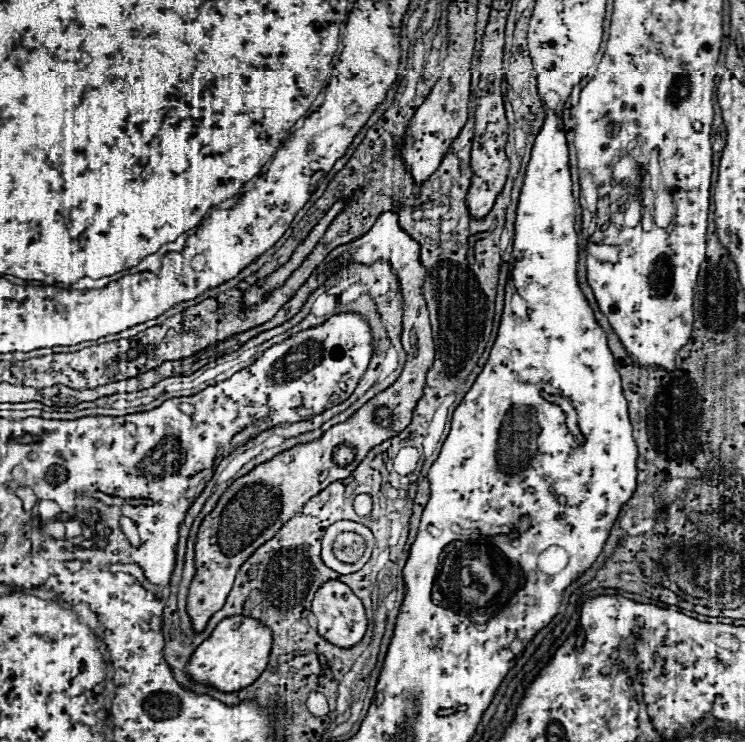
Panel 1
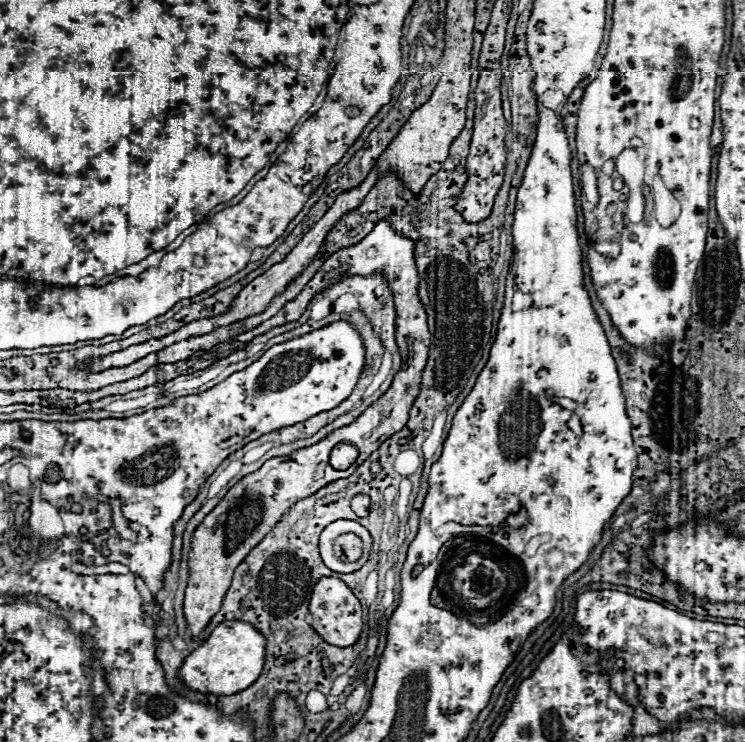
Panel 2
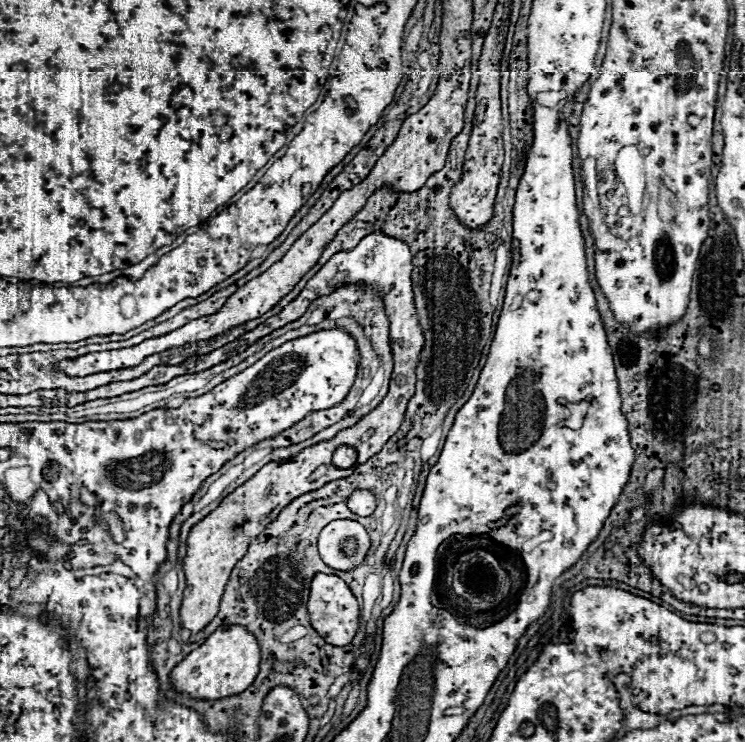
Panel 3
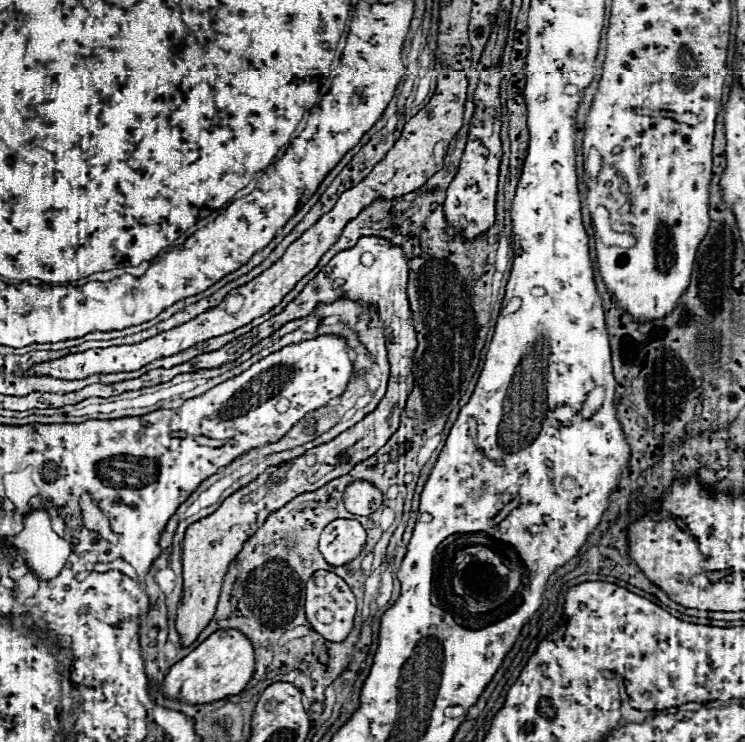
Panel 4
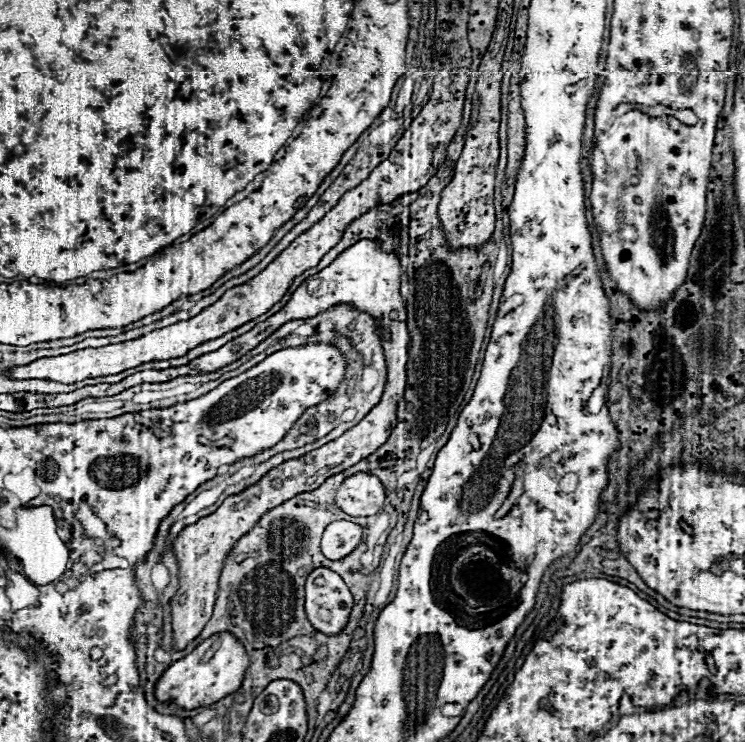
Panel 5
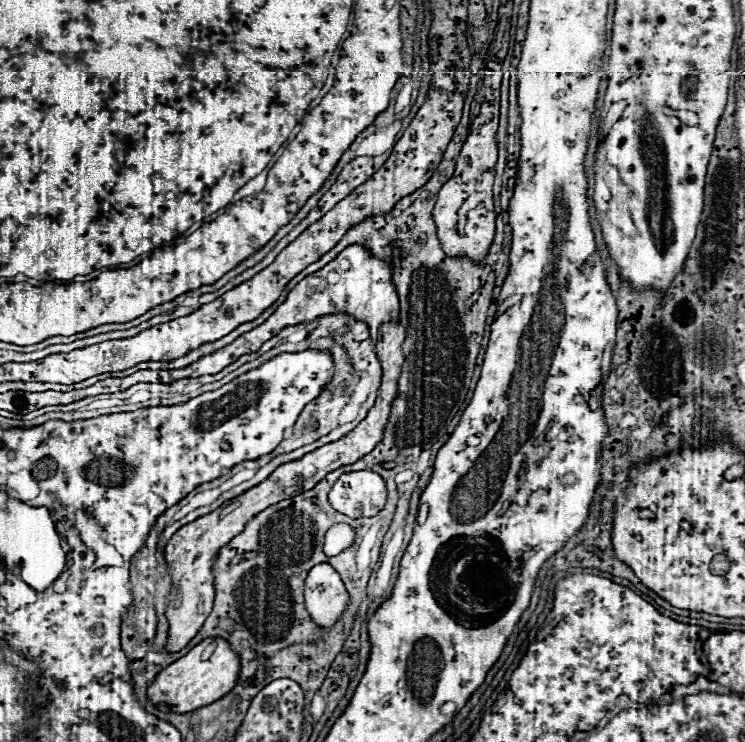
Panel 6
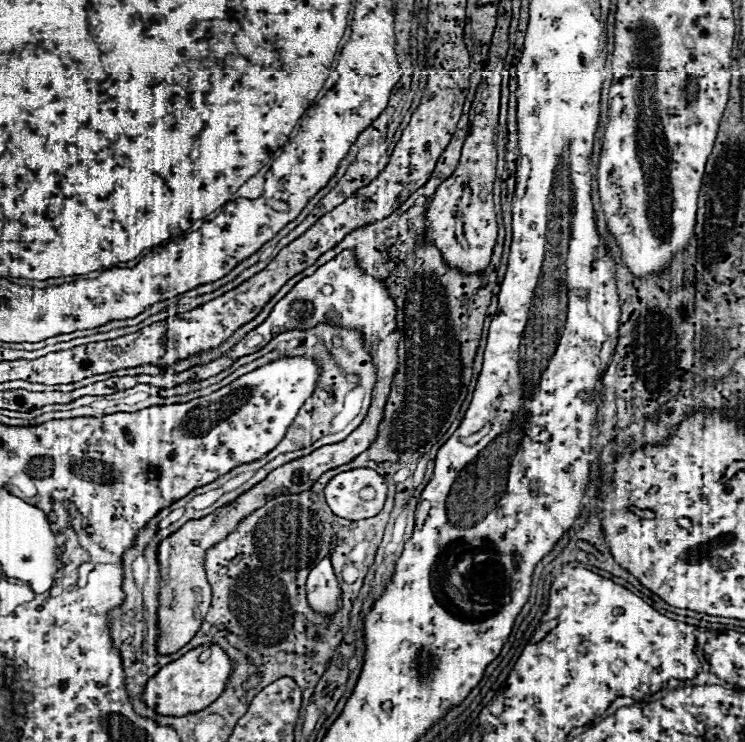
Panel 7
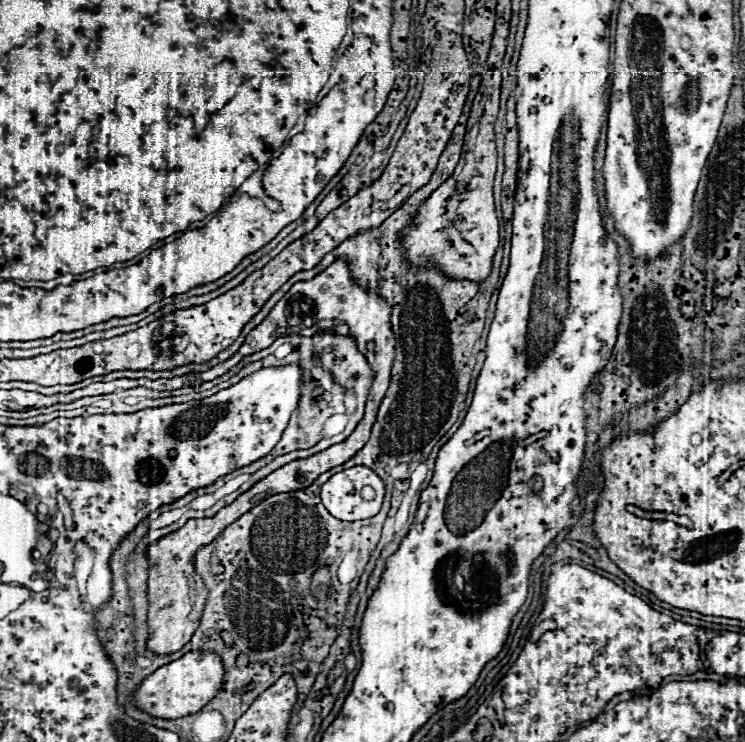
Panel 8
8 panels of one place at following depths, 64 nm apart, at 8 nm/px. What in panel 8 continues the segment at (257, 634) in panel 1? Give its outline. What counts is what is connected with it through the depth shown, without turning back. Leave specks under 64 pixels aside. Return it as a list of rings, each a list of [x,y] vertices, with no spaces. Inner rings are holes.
[[[194,650],[146,676],[134,692],[136,706],[156,718],[182,718],[186,714],[196,714],[218,694],[224,682],[224,672],[222,658],[216,652],[204,652],[200,660],[200,650]]]

